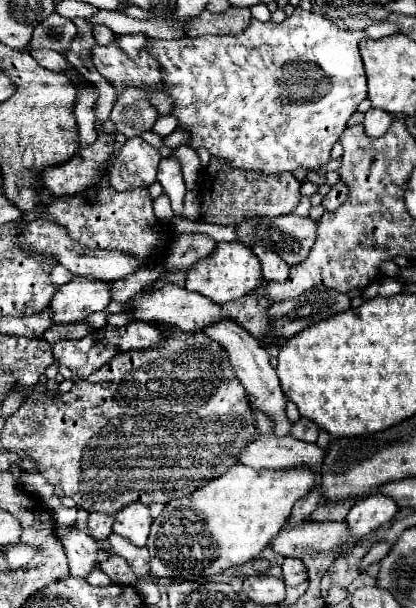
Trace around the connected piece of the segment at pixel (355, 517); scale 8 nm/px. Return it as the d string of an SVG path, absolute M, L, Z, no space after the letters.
M371 494L363 500L357 500L349 514L347 514L347 526L355 538L369 536L375 528L389 522L399 508L395 508L395 500L387 494Z

